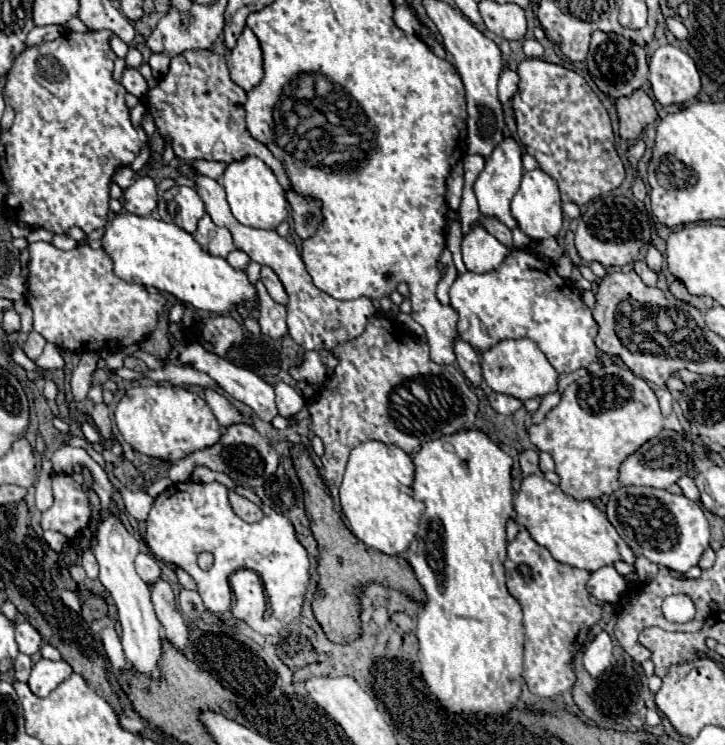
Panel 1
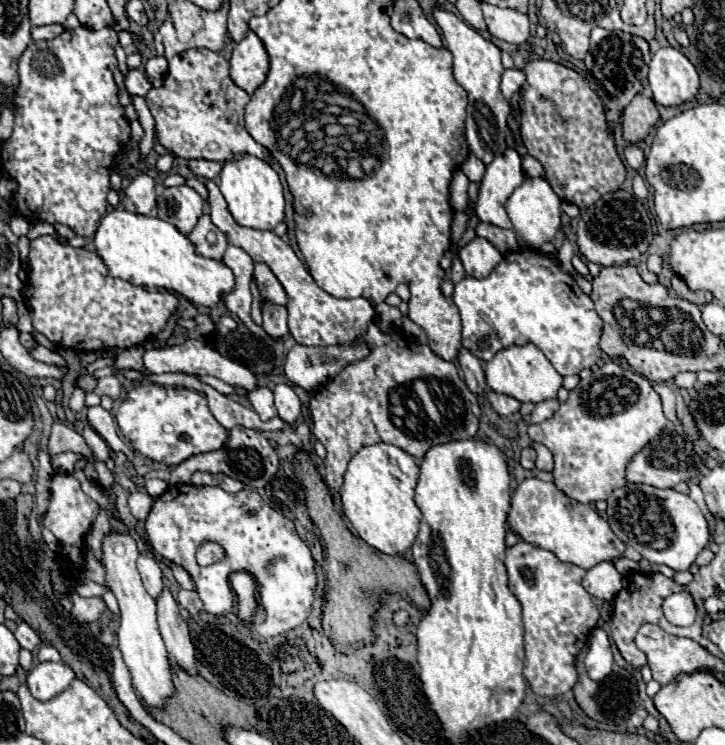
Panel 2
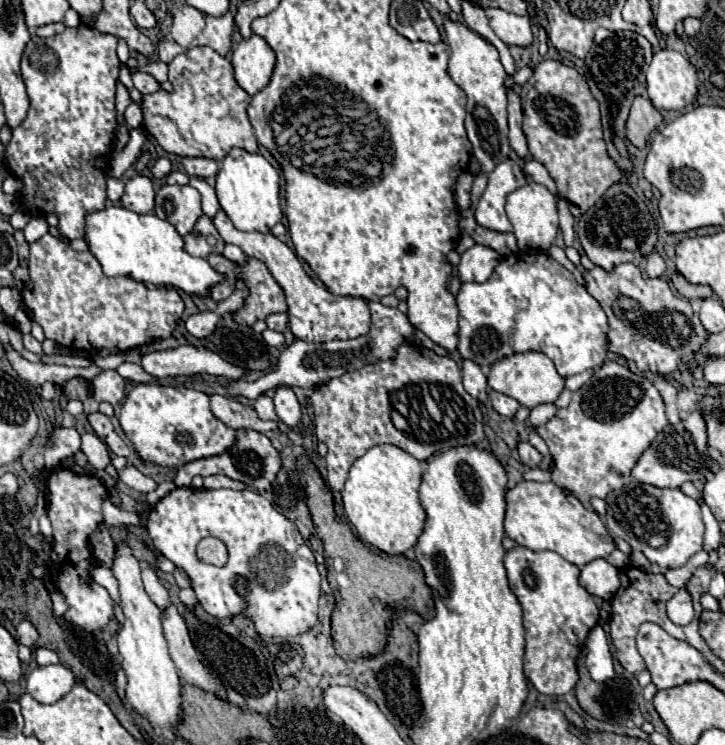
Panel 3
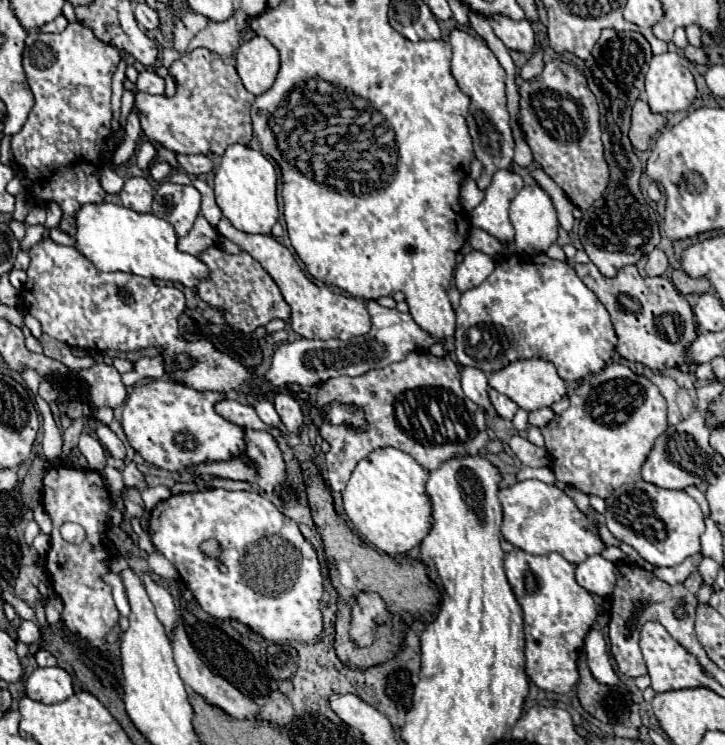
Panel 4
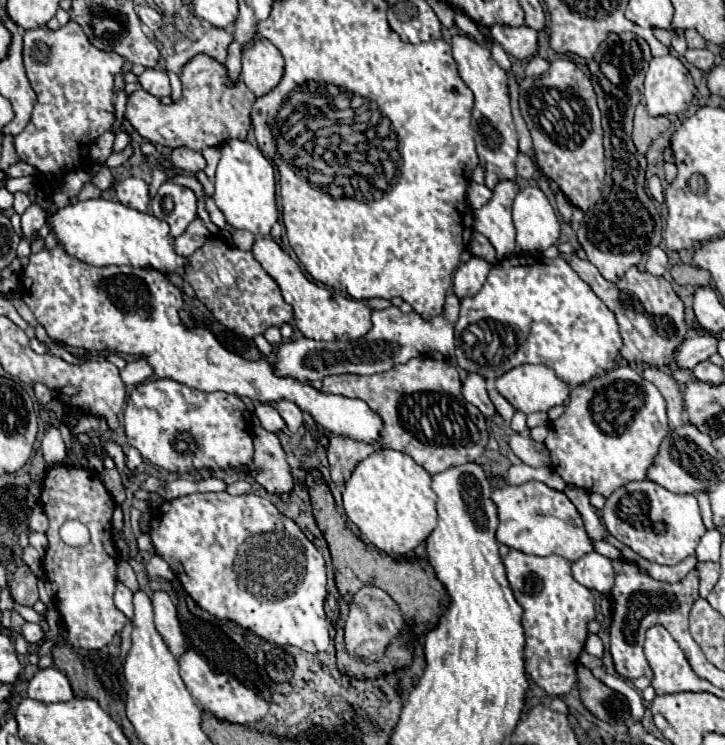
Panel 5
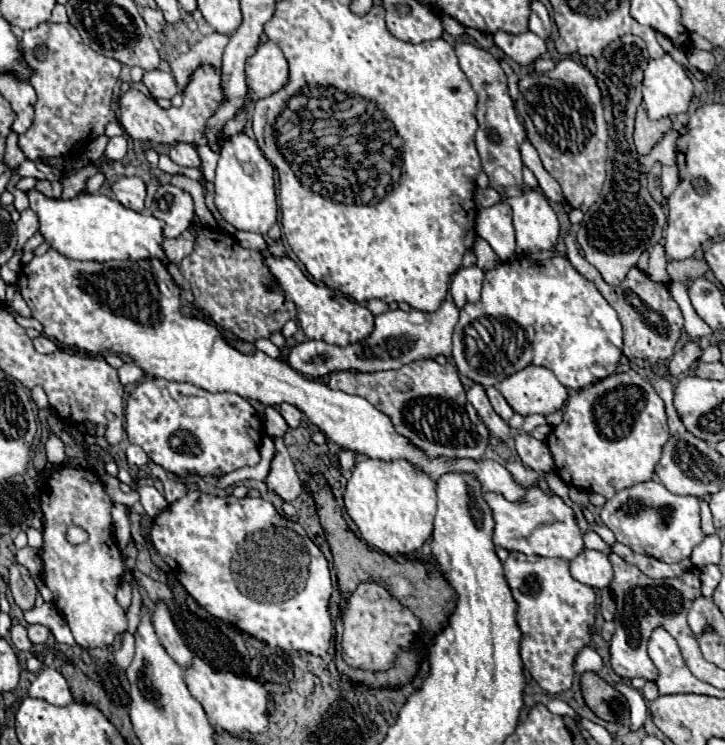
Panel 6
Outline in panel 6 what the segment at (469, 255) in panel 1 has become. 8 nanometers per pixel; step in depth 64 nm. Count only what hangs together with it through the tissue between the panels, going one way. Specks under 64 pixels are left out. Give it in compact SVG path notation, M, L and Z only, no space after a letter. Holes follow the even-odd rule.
M476 264L470 268L460 268L450 284L450 294L454 304L462 308L468 302L476 302L480 298L482 280L484 280L484 272Z

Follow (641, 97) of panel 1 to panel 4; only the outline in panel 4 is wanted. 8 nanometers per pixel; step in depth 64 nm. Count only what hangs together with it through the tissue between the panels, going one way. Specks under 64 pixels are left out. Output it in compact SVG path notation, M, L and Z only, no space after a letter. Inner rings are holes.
M638 100L634 104L634 112L632 112L632 128L630 128L630 142L636 150L646 150L652 136L666 126L666 116L662 114L654 114L650 112L648 104Z

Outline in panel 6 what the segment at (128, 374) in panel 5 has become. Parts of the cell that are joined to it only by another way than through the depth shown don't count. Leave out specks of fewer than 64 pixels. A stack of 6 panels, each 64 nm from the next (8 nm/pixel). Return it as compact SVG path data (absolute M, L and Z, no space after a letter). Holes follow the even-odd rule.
M126 362L126 364L122 364L122 368L118 368L118 378L124 386L140 382L142 376L144 376L144 372L134 362Z

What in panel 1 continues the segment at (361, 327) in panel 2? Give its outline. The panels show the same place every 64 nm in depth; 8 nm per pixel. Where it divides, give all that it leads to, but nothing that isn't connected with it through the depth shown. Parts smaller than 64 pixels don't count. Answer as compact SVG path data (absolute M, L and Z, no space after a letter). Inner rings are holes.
M182 166L182 172L190 178L194 178L196 182L196 192L200 194L200 198L206 204L206 212L210 214L212 222L216 226L224 226L230 230L236 248L244 250L254 262L262 264L262 266L270 266L280 282L284 284L286 292L288 292L288 332L292 336L292 340L302 346L304 350L332 350L338 344L344 344L356 336L360 336L366 328L368 318L376 312L372 300L368 298L356 298L356 300L336 300L332 296L328 296L326 292L318 290L310 278L310 274L306 272L306 266L296 250L296 246L284 238L280 238L274 230L256 230L256 228L248 228L244 224L236 224L236 220L232 220L232 212L228 212L228 202L224 200L224 188L220 188L220 184L208 176L196 176L196 172L190 166Z

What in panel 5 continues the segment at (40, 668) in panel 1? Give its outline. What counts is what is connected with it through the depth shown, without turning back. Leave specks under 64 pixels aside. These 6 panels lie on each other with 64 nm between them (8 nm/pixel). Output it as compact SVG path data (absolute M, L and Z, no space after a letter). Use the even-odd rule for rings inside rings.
M54 666L42 668L28 684L28 698L40 702L68 702L74 698L68 678Z

